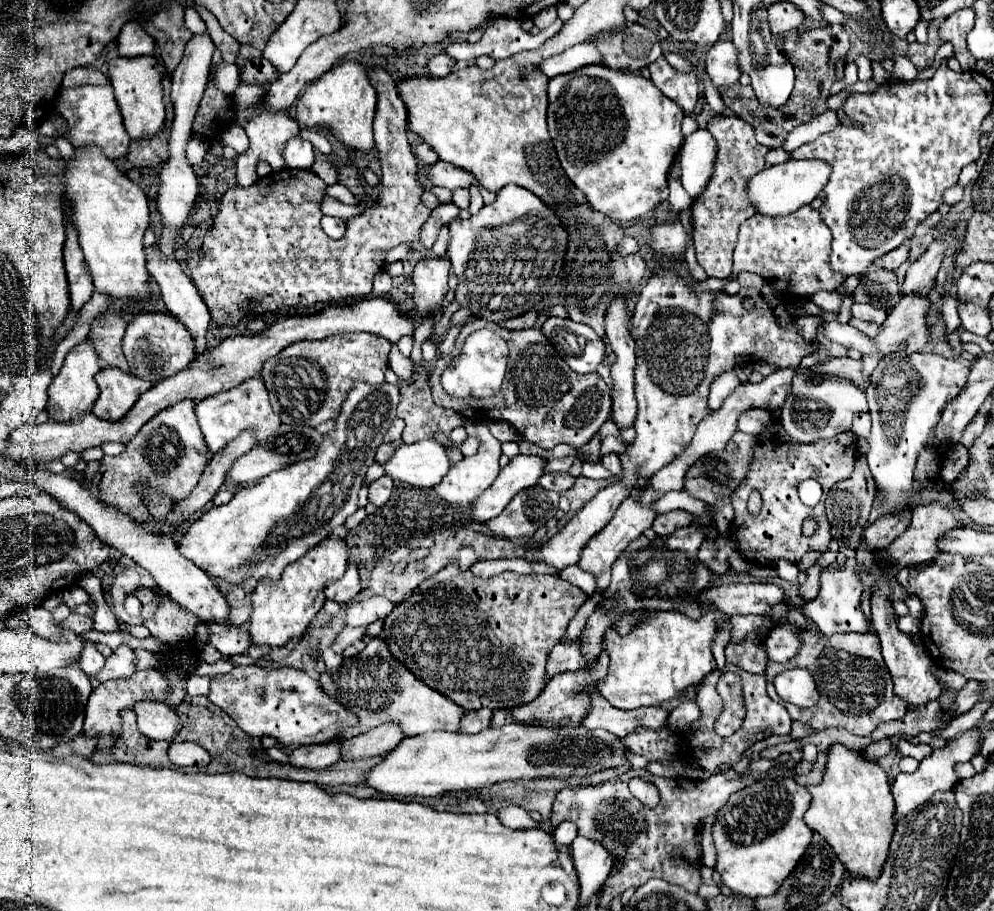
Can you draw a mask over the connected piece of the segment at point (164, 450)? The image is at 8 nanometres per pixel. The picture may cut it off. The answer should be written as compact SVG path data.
M184 400L162 410L158 416L146 422L142 430L126 444L126 450L120 456L104 456L96 474L98 482L90 482L88 490L100 502L118 508L118 512L130 516L138 524L150 524L150 512L146 512L142 496L134 492L134 484L142 480L142 484L150 484L150 488L162 488L162 492L180 502L194 490L210 458L212 454L206 452L206 442L202 440L202 432L198 428L194 402Z

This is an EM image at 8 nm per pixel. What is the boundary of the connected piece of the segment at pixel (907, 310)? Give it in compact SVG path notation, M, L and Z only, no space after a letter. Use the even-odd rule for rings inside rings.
M910 294L910 296L902 296L902 300L894 306L894 310L890 312L890 316L886 318L886 322L882 324L882 332L878 334L878 338L874 338L874 344L878 346L878 354L876 356L864 356L862 358L862 374L864 376L870 376L876 368L876 364L880 362L880 356L884 354L890 354L890 352L904 352L906 348L910 348L910 354L912 352L920 352L924 350L926 342L928 342L928 324L926 324L926 316L930 312L930 306L932 306L932 300L930 296L918 296L918 294Z

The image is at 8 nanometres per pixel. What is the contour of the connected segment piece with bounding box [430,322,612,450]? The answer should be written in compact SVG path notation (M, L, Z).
M490 322L484 324L484 328L498 332L508 342L508 348L510 348L508 368L516 368L510 372L512 374L510 380L506 378L500 394L492 398L482 398L482 400L450 398L440 384L440 376L446 370L446 364L450 364L451 359L440 356L430 374L434 404L442 408L450 408L468 420L488 420L488 418L504 420L512 424L522 438L546 450L558 444L570 444L572 448L580 448L610 418L610 412L612 412L610 388L600 378L600 374L596 372L576 374L572 368L568 368L568 364L558 356L558 352L554 352L554 346L546 340L540 328L506 330L500 324L490 324Z

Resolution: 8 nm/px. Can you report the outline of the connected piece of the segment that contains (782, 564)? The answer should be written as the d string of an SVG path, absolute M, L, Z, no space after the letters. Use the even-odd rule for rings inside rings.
M780 560L780 562L776 564L776 572L778 572L778 576L780 576L782 580L788 580L790 584L798 584L798 574L800 574L800 570L798 570L796 564L790 564L790 562L786 562L786 560Z

